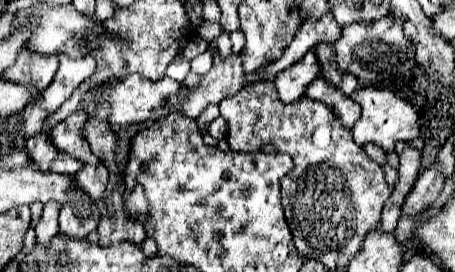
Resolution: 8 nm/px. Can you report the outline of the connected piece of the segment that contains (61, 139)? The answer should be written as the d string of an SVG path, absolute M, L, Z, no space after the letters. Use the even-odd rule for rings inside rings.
M81 111L69 115L65 121L61 121L59 125L55 125L51 129L51 141L53 145L63 151L69 153L71 157L87 163L87 165L99 165L101 159L97 155L93 155L93 151L89 149L89 143L83 137L83 125L89 117Z

